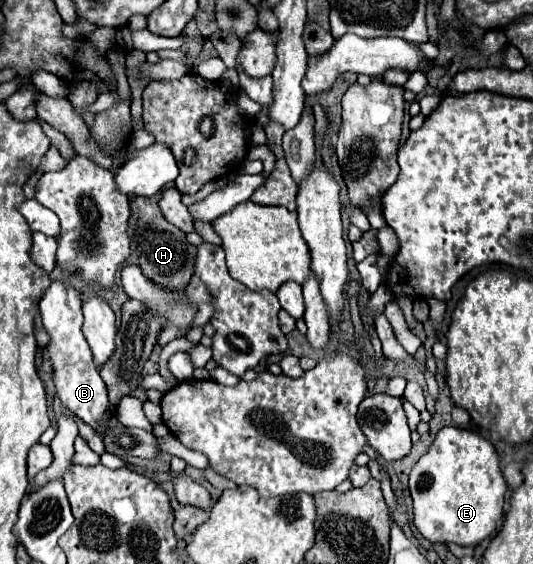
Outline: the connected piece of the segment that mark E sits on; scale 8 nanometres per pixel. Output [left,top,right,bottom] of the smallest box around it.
[409,426,509,546]

